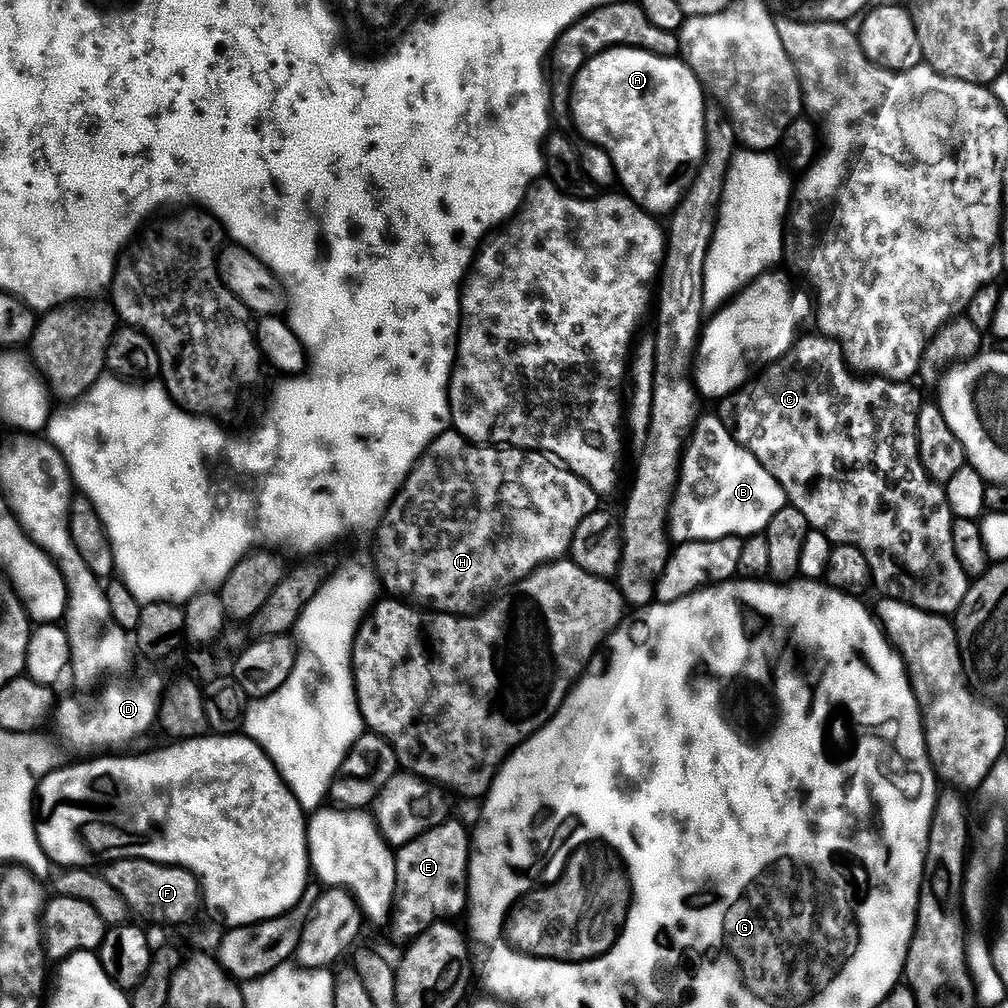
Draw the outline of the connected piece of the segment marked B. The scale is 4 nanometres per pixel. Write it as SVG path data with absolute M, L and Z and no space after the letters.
M719 415L712 416L706 434L700 432L702 418L695 421L683 449L679 480L668 506L670 536L677 545L697 538L749 538L755 532L763 533L774 514L789 507L788 496L774 474L741 446Z

